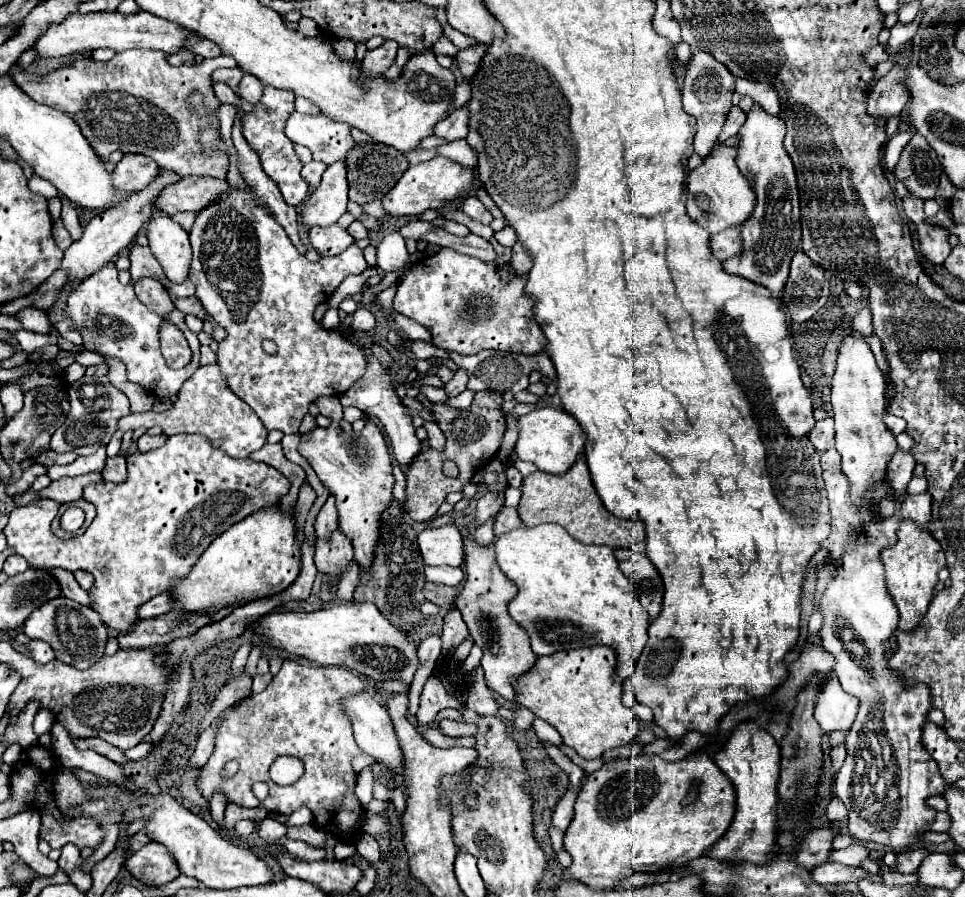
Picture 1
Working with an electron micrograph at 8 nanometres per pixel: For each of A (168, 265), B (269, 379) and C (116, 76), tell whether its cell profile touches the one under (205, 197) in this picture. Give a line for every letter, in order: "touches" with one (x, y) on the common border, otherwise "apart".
A: touches (164, 213)
B: touches (214, 202)
C: touches (203, 175)

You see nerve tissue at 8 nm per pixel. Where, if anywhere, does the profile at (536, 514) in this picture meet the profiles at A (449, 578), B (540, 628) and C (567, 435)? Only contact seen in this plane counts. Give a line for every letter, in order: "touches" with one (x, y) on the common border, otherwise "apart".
A: apart
B: touches (568, 533)
C: touches (555, 473)

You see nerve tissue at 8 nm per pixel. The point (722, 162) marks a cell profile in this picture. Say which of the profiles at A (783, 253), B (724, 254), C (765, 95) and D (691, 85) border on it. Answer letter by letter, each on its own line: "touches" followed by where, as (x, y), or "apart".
A: touches (751, 185)
B: touches (725, 229)
C: apart
D: touches (710, 152)

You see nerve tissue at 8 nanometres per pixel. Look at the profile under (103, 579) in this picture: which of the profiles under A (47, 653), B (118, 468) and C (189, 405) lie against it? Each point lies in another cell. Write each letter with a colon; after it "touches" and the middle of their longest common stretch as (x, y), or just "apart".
A: apart
B: touches (125, 477)
C: touches (210, 443)

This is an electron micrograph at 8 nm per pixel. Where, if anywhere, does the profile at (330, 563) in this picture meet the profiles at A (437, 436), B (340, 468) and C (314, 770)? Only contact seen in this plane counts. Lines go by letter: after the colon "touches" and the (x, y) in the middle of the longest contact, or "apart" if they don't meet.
A: apart
B: touches (348, 539)
C: apart

